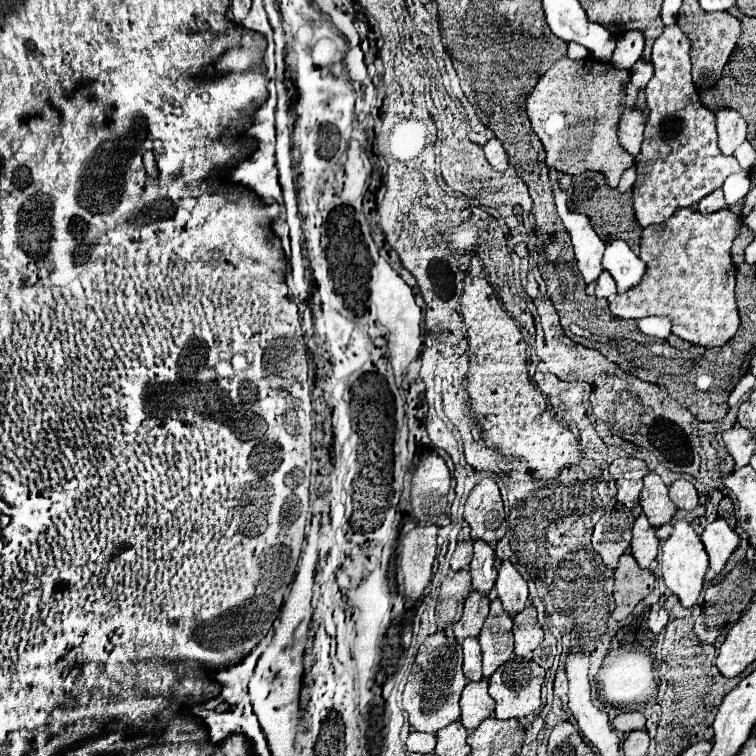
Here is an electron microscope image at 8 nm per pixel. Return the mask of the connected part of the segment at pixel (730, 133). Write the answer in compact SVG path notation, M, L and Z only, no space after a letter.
M720 108L716 112L718 122L718 146L722 154L734 154L734 150L746 140L746 122L732 108Z

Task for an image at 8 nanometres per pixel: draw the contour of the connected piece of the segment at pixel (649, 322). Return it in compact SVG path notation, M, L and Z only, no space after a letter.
M650 316L638 320L638 328L654 338L668 338L671 327L671 321L666 317Z

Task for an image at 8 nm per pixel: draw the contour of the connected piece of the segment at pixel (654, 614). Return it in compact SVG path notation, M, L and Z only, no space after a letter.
M652 606L650 616L648 616L648 628L654 634L658 634L666 624L668 624L668 612L662 606Z

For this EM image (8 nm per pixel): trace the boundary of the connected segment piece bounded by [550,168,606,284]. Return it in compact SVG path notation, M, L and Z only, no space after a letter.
M552 168L550 174L552 174L552 188L554 188L558 216L564 222L564 228L572 238L572 246L574 246L574 254L576 254L576 260L578 260L580 274L586 280L586 284L590 284L602 272L602 254L604 254L606 244L594 232L592 222L588 220L588 216L572 212L568 208L568 196L560 188L556 168Z

